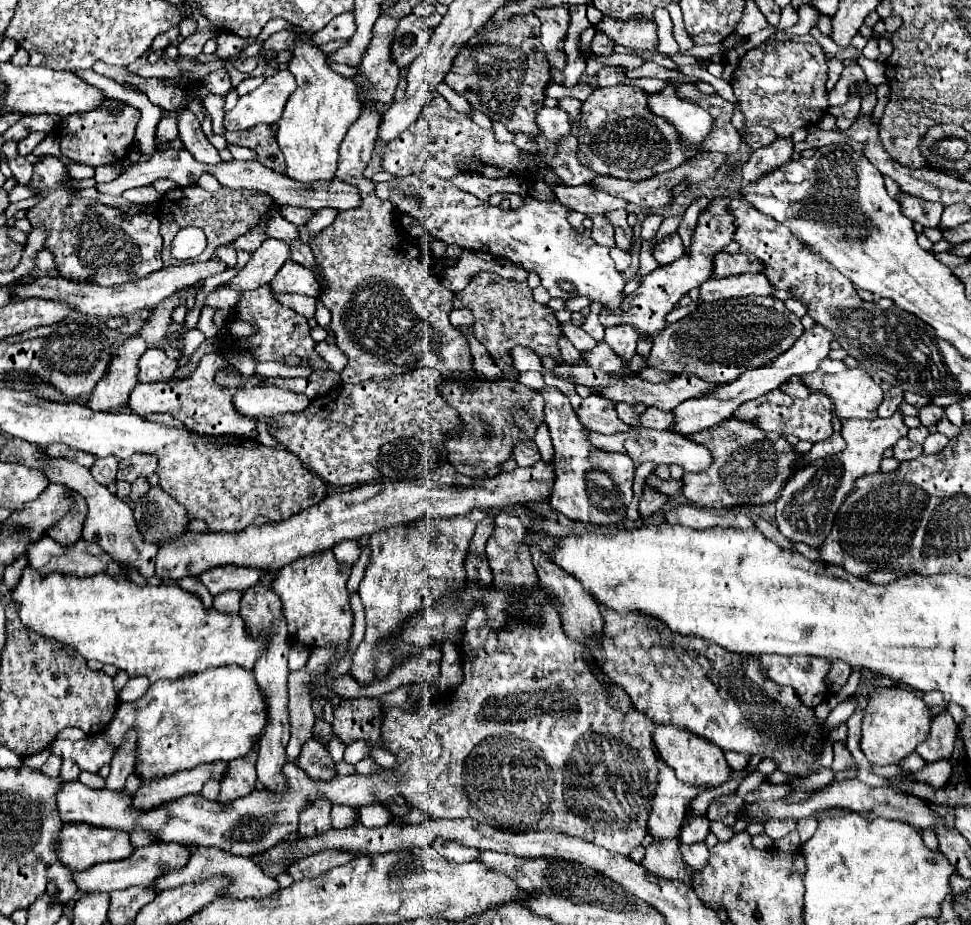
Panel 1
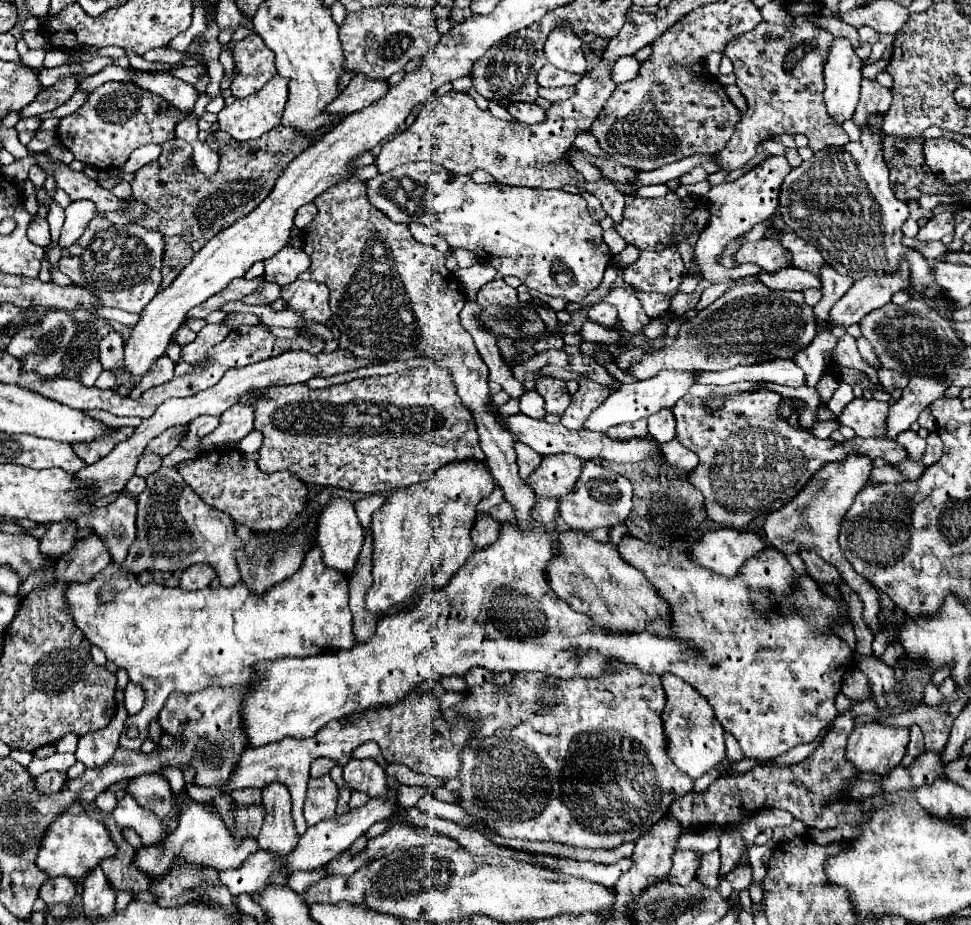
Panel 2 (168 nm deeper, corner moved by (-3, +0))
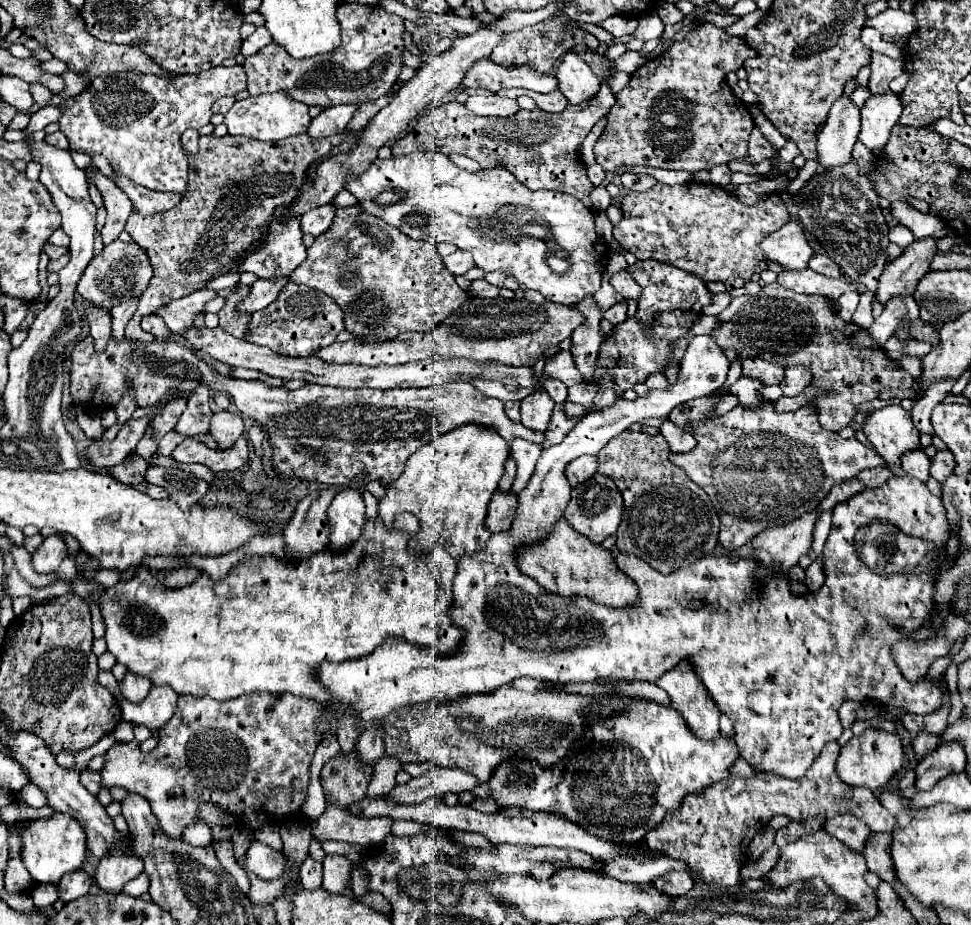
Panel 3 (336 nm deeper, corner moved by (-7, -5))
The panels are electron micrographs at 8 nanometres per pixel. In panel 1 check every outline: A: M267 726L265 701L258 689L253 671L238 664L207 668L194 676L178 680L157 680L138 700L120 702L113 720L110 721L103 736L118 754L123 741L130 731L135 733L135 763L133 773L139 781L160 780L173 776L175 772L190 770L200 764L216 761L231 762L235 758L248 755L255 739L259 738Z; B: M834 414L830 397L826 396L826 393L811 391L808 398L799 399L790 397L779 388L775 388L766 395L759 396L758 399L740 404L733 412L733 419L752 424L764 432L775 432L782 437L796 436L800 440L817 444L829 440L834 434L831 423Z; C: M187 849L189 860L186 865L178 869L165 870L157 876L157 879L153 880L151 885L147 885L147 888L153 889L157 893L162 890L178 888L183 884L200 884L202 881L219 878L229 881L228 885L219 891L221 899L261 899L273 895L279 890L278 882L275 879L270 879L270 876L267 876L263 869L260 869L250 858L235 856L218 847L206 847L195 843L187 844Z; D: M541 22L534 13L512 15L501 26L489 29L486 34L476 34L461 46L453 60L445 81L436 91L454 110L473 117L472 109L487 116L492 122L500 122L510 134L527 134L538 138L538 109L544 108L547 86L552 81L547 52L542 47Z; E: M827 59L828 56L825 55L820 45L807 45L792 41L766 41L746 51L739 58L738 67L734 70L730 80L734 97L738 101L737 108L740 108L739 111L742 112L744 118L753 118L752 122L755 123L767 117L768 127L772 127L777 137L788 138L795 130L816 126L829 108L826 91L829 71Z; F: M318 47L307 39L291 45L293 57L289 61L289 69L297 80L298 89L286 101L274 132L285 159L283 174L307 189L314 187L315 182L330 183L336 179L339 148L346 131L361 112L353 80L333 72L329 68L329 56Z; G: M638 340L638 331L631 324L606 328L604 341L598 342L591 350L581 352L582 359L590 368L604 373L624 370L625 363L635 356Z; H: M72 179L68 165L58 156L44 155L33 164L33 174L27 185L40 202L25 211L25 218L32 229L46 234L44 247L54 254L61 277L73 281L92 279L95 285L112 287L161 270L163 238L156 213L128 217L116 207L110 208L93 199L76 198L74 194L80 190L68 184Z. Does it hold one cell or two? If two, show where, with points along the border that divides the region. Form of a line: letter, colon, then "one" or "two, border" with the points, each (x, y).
A: one
B: one
C: one
D: two, border (444, 82), (452, 87), (469, 104), (471, 109)
E: one
F: one
G: two, border (603, 342), (614, 352), (625, 362)
H: one

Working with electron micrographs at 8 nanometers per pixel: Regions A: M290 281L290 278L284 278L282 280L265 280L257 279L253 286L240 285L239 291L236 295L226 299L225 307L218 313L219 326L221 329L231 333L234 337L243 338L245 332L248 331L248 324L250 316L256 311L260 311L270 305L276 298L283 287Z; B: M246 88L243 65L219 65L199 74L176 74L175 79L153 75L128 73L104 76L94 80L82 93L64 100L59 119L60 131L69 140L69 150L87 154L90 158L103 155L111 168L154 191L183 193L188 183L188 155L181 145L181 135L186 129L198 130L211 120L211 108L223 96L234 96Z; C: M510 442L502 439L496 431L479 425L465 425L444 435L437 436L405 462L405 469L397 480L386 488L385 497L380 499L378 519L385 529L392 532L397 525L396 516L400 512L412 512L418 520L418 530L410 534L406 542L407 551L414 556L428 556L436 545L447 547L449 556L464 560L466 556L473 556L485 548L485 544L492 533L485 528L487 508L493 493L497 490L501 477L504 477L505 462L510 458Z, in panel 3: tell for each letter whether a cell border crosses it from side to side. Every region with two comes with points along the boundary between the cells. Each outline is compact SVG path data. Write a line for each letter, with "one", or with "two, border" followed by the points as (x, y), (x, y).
A: two, border (251, 287), (248, 293), (235, 306), (239, 315), (250, 315)
B: one
C: one

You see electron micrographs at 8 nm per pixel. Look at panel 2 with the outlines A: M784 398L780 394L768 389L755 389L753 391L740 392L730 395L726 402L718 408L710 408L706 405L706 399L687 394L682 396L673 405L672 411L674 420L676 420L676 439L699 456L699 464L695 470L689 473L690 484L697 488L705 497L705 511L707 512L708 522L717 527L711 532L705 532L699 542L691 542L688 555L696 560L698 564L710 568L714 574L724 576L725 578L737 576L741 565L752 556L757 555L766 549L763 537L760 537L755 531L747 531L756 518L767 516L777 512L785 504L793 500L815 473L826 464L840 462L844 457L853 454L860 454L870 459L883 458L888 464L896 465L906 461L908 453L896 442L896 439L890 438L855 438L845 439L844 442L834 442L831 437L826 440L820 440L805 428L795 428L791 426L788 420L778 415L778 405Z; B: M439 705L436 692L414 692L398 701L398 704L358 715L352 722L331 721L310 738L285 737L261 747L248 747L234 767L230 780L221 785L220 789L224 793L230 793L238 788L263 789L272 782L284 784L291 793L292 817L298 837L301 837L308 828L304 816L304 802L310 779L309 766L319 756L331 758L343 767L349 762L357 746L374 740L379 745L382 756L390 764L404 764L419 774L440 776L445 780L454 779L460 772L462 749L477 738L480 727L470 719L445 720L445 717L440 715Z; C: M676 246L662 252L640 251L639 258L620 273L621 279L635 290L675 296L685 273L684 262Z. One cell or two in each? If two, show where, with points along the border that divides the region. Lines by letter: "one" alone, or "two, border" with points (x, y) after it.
A: two, border (717, 527), (733, 527), (737, 530), (740, 528), (745, 530)
B: one
C: one

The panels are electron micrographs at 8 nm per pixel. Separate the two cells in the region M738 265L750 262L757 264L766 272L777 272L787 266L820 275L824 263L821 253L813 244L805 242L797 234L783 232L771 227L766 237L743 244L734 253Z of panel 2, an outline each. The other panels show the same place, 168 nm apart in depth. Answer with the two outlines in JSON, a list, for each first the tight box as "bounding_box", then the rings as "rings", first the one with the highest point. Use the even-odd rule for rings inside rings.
[{"bounding_box":[766,227,824,275],"rings":[[[771,227],[766,235],[776,236],[779,242],[782,243],[782,247],[786,248],[786,251],[789,251],[791,255],[791,266],[812,272],[813,275],[820,275],[820,269],[824,260],[819,250],[813,244],[805,242],[797,234],[778,231],[774,227]]]},{"bounding_box":[734,235,791,272],"rings":[[[766,235],[761,240],[741,245],[734,253],[734,259],[738,265],[750,262],[766,272],[777,272],[790,266],[791,255],[776,236]]]}]

